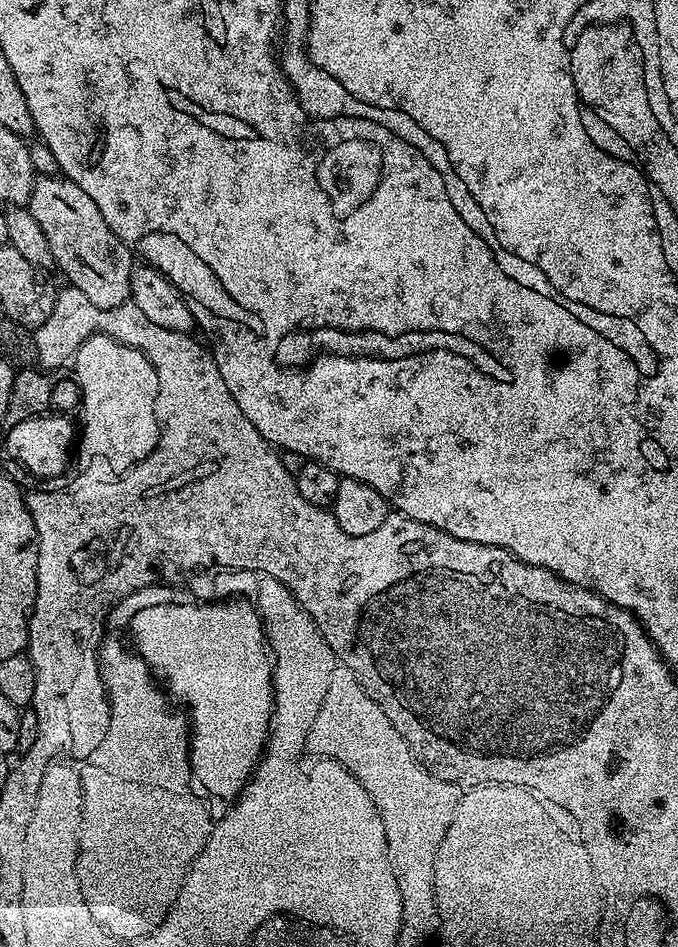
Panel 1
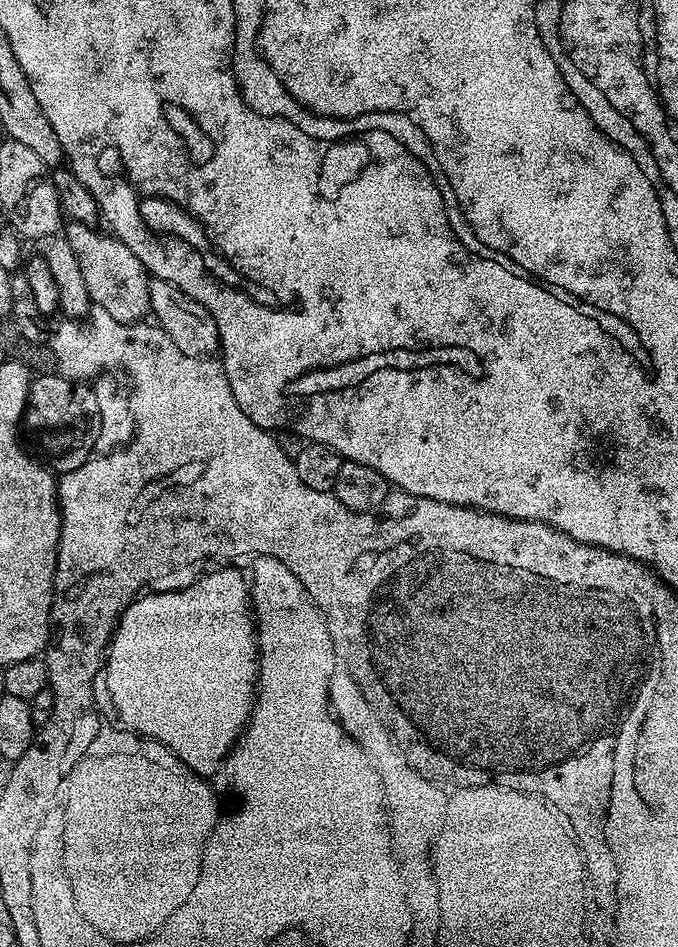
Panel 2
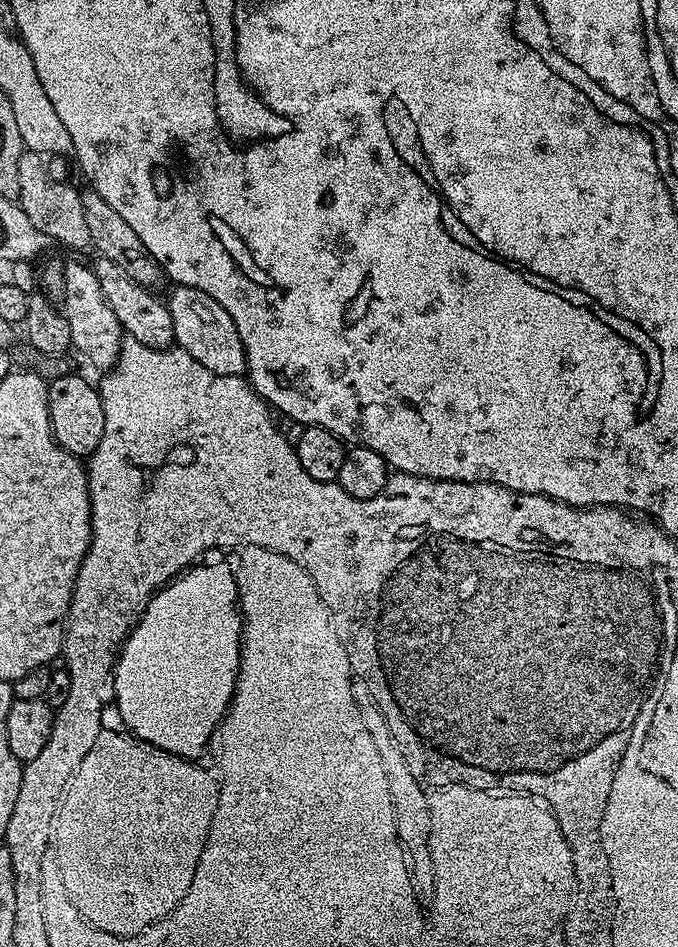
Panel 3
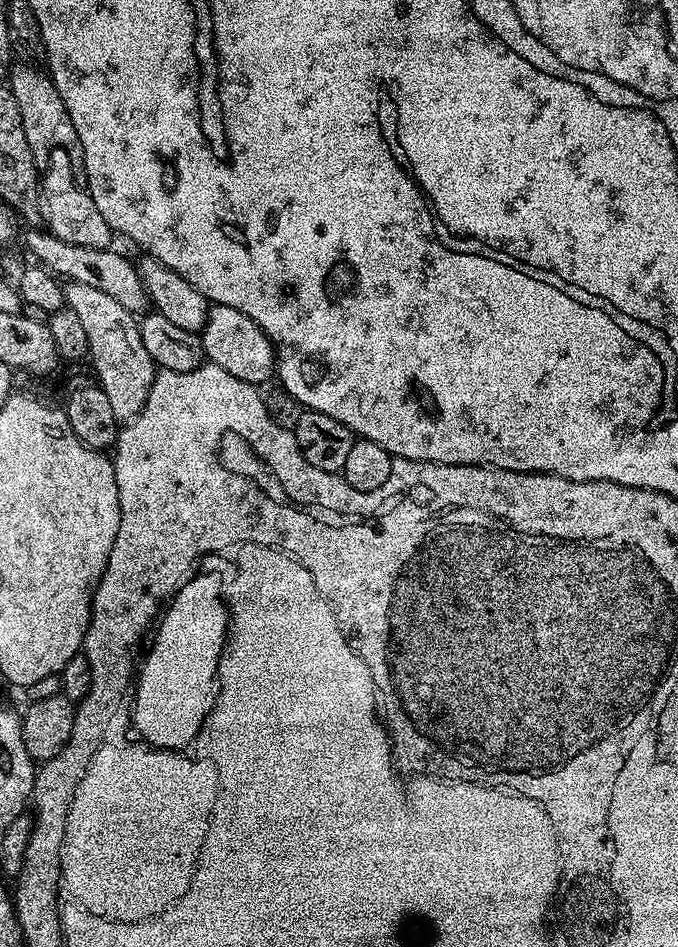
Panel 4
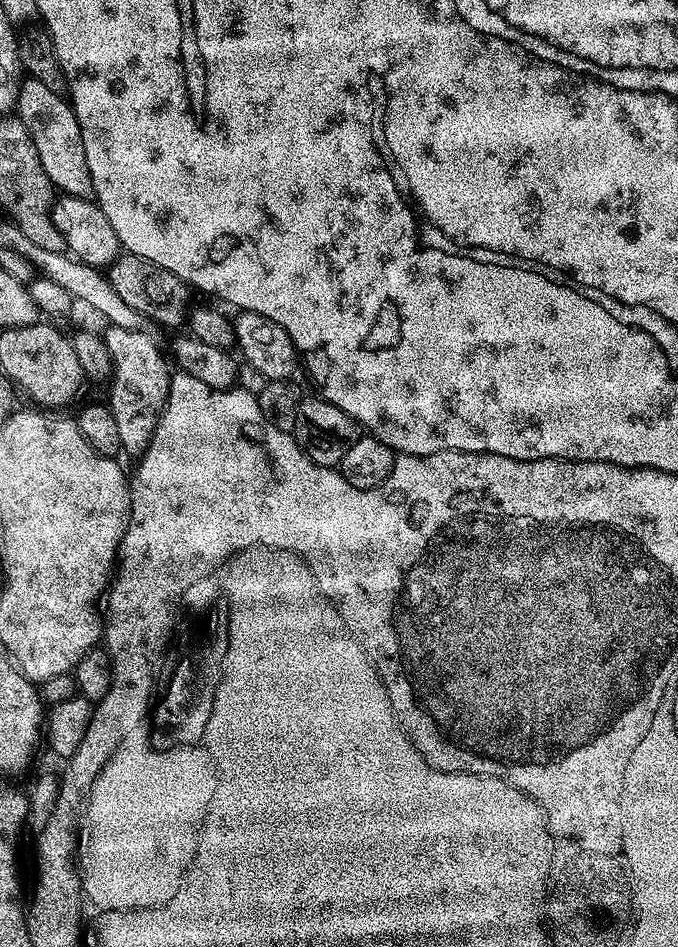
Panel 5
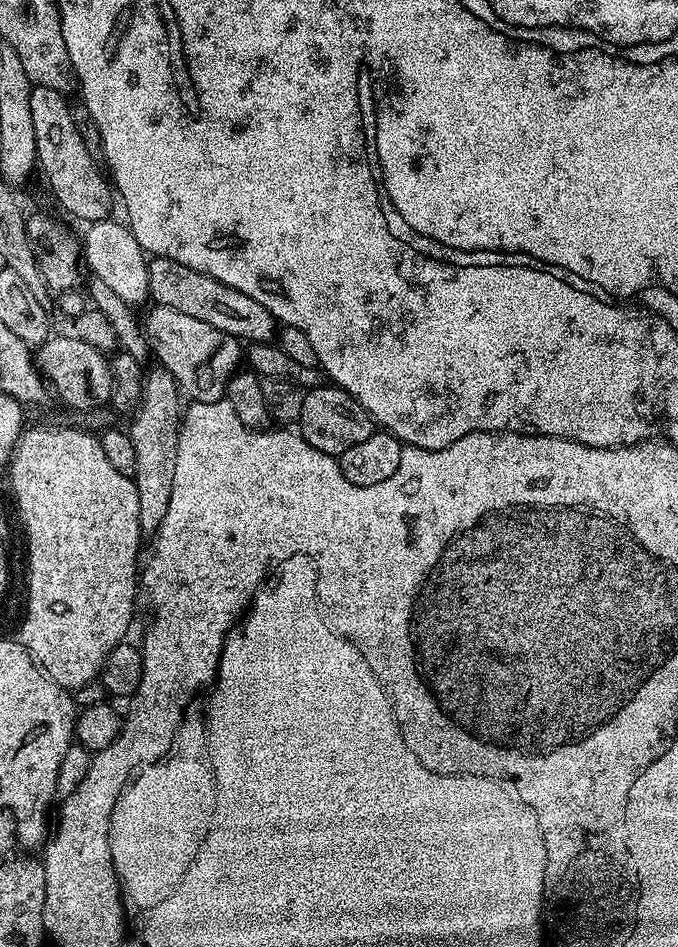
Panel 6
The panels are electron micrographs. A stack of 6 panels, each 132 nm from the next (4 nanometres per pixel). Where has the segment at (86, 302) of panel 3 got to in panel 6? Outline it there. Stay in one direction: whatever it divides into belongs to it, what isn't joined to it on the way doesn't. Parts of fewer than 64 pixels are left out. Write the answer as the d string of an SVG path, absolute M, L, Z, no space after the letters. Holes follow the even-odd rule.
M163 366L155 367L147 369L140 404L136 411L131 413L132 428L127 429L128 436L134 442L138 518L140 531L144 534L155 534L158 531L170 506L170 490L174 484L174 462L178 454L182 419L182 393L176 386L176 379Z

